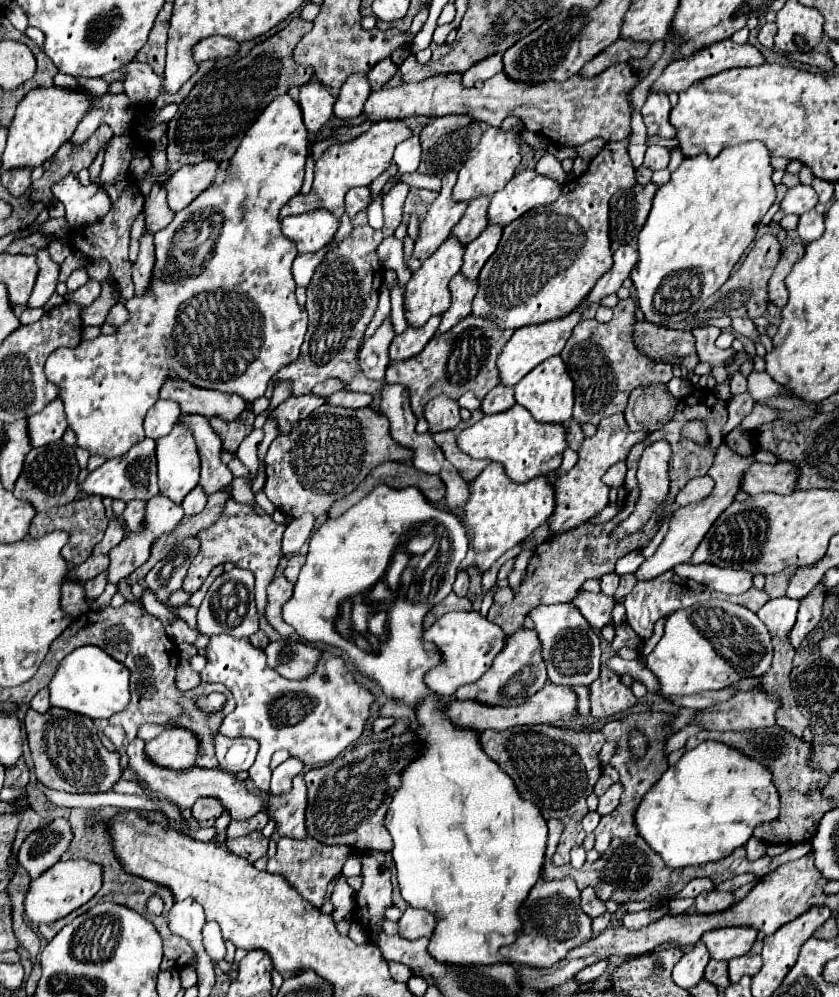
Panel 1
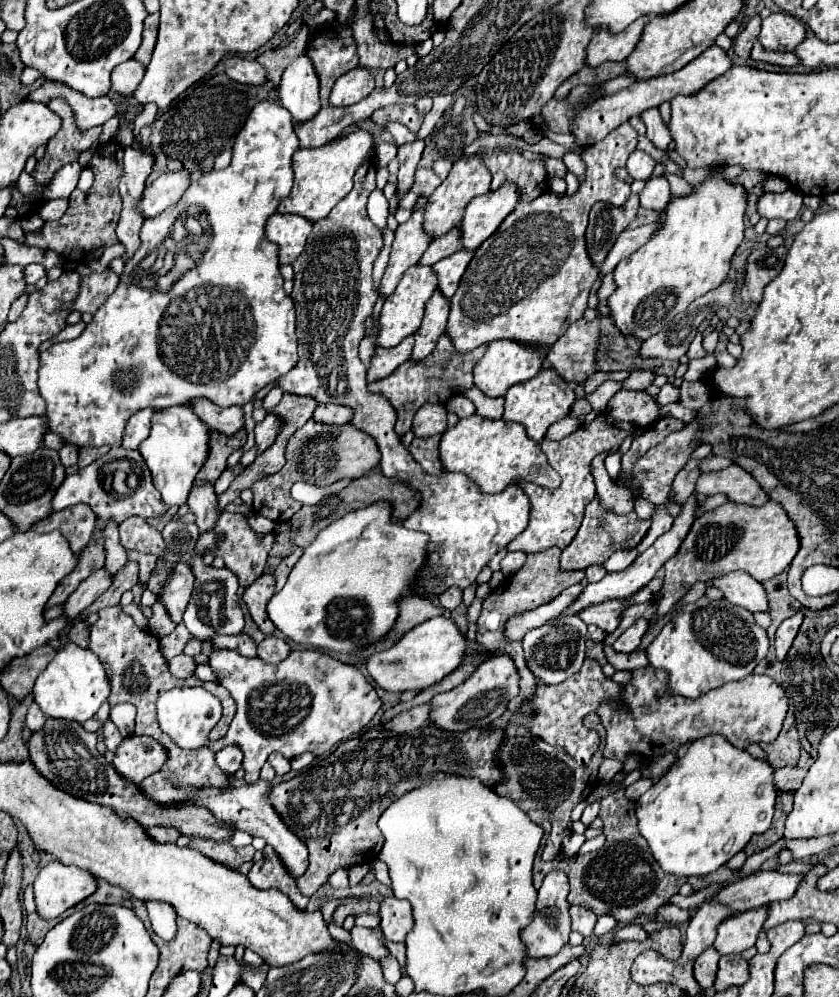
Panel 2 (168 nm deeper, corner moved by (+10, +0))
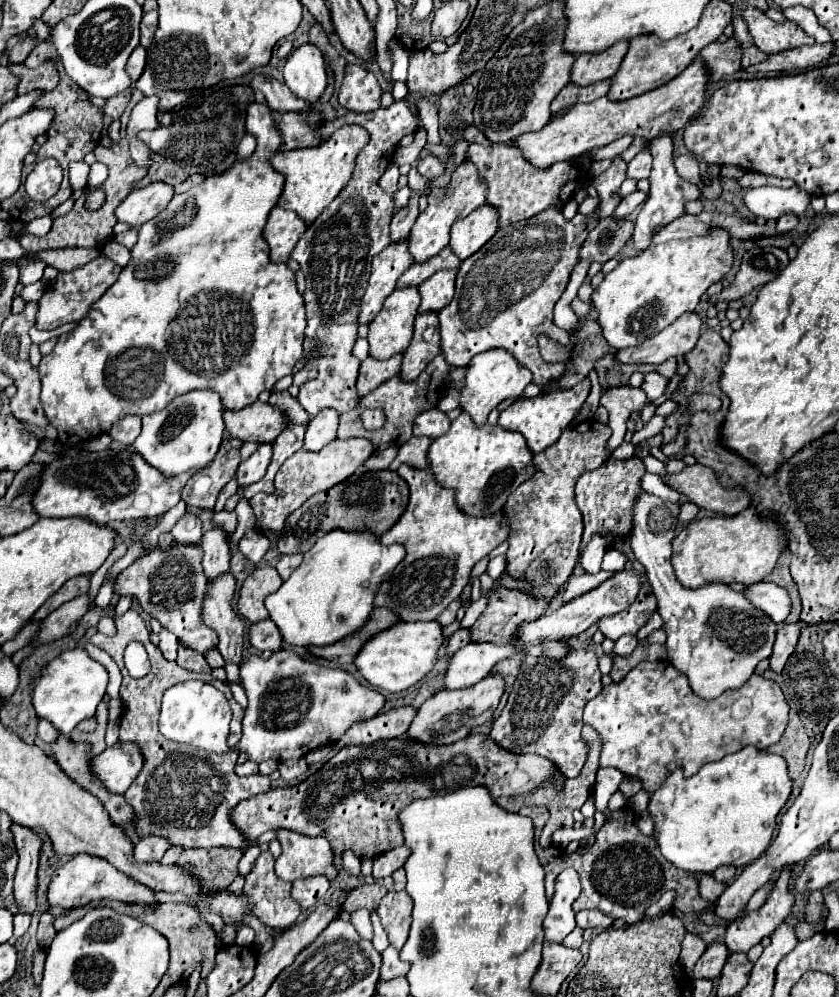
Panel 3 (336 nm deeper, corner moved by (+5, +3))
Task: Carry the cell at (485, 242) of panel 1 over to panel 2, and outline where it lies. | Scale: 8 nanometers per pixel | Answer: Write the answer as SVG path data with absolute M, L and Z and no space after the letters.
M461 248L453 256L447 256L445 260L441 260L441 262L437 262L433 266L433 270L439 276L439 290L443 292L443 296L447 296L447 298L453 296L463 272L465 272L465 268L469 266L469 260L473 258L473 252L475 250Z

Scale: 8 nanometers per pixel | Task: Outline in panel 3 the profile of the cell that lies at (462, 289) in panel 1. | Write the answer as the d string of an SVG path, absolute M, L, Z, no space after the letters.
M422 313L414 321L414 337L402 357L400 377L404 381L414 381L422 369L440 353L440 333L438 333L438 315Z

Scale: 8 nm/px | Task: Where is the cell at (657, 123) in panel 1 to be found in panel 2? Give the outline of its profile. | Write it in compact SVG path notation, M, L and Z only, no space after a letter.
M657 108L645 110L645 112L641 114L641 120L643 120L645 126L647 126L647 138L649 138L657 148L667 150L671 142L671 136L669 136L669 130L667 130L665 122L663 122L661 116L659 116L659 110L657 110Z

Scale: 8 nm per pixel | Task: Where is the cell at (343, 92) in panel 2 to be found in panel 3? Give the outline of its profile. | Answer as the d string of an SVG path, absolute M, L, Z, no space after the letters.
M346 65L344 81L338 91L340 107L354 113L370 113L380 107L382 89L374 73L362 65Z

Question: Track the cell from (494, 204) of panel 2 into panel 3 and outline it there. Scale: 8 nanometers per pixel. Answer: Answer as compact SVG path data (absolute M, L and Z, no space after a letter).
M482 205L474 209L468 217L458 219L450 231L448 247L454 255L464 261L470 253L476 253L490 237L498 231L498 211L492 205Z

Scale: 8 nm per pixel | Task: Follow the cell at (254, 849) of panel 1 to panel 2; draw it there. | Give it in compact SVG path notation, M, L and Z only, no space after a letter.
M193 838L189 846L199 850L201 854L209 856L211 860L215 860L219 864L225 864L229 868L235 868L235 870L243 862L253 860L253 854L255 854L255 848L251 848L251 846L249 848L235 848L235 846L227 844L227 842L225 844L217 844L217 840L197 840L197 838Z

